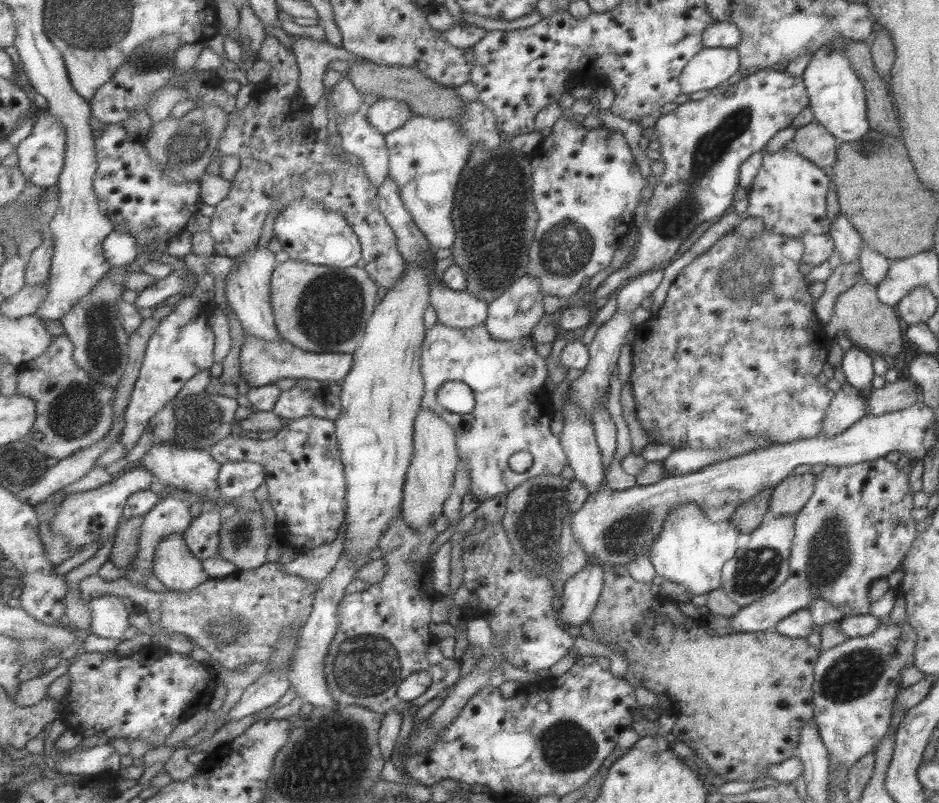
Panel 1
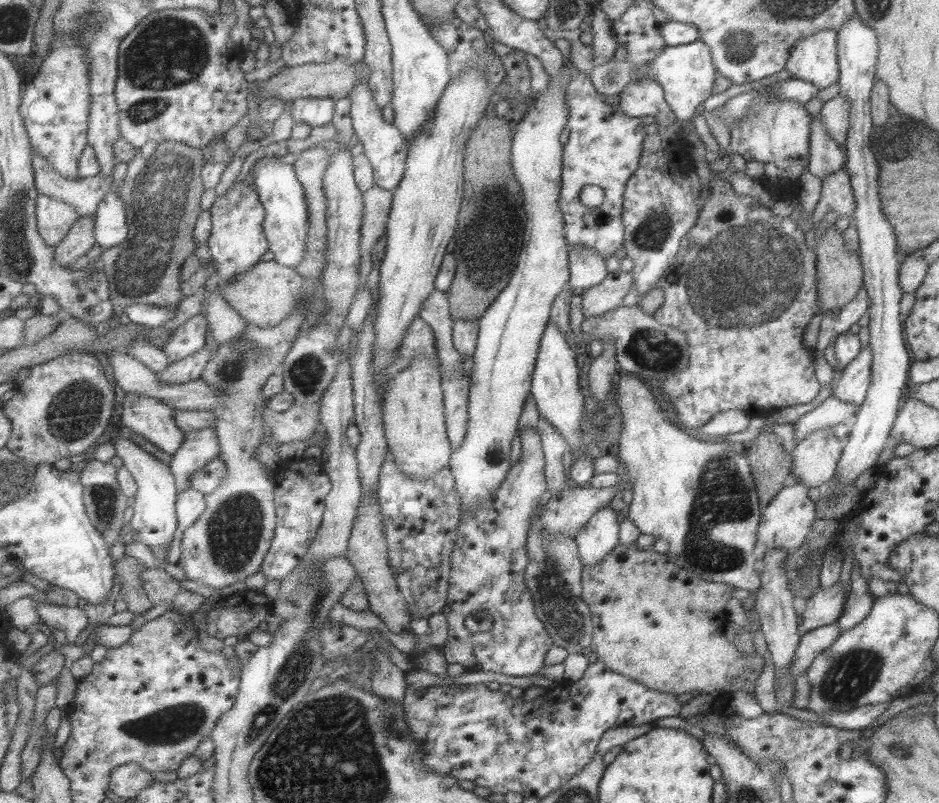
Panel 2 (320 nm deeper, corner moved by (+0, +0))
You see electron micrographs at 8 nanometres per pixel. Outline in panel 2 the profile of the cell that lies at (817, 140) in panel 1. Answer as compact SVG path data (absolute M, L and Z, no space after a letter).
M841 95L826 100L820 109L820 117L830 137L843 148L849 124L850 102Z

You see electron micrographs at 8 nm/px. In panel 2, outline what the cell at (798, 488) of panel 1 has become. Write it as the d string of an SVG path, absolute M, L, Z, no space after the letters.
M831 427L807 433L790 452L792 481L807 488L826 483L834 475L842 445Z

